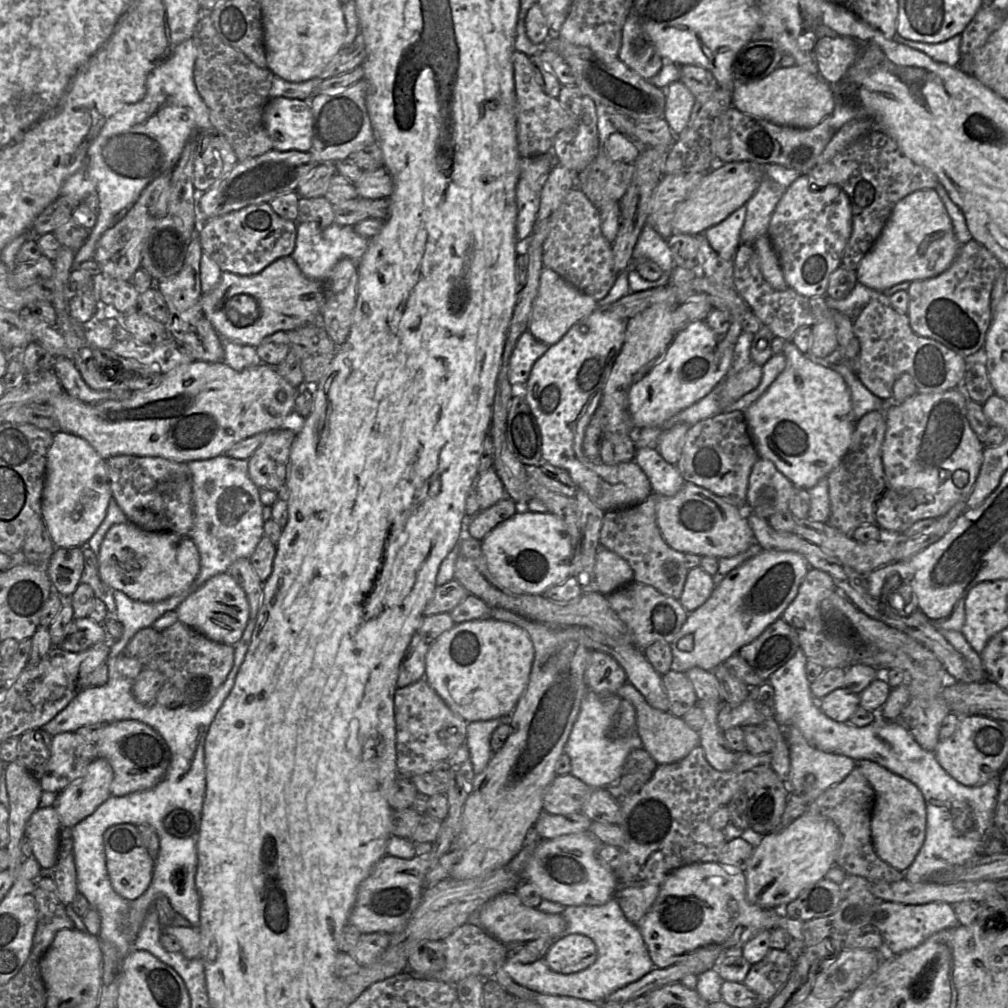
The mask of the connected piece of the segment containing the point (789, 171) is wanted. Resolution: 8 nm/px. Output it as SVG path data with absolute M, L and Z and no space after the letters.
M764 165L762 180L745 203L746 215L740 232L741 243L752 244L757 237L768 235L772 214L788 188L787 183L790 185L790 179L800 175L798 170L783 165Z

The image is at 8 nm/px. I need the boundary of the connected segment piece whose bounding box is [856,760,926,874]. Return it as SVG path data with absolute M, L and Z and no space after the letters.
M859 760L856 768L861 770L875 792L871 819L874 850L882 861L904 874L925 841L926 805L923 794L914 783L875 762Z

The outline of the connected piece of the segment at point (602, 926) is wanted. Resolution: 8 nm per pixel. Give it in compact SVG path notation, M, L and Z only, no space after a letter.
M615 897L599 906L564 906L542 899L537 909L548 914L561 914L566 922L563 935L583 934L590 937L596 944L598 957L590 967L572 974L551 970L545 958L530 964L507 959L503 970L519 985L539 993L603 1003L611 993L641 979L655 967L637 925L627 920Z

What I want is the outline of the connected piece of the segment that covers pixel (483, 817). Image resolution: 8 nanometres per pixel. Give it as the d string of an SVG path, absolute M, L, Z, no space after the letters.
M492 608L491 618L524 629L534 646L534 660L527 686L510 715L511 733L503 747L492 754L487 767L475 775L472 790L465 801L456 837L458 861L450 872L450 877L457 880L476 878L505 867L520 852L528 830L533 827L543 811L544 795L556 777L556 762L564 753L582 700L589 690L585 681L589 650L582 644L587 627L543 624L502 608Z

